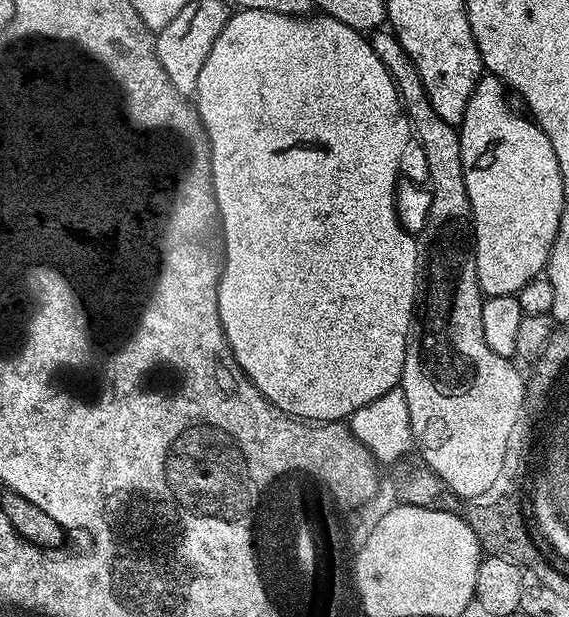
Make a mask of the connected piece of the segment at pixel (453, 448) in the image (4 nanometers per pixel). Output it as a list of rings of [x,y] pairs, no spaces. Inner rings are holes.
[[[375,31],[370,34],[369,40],[373,51],[377,51],[377,59],[385,63],[389,75],[399,92],[399,102],[403,104],[403,110],[407,113],[407,119],[411,123],[414,140],[419,141],[423,148],[423,161],[427,164],[427,180],[431,192],[431,202],[429,203],[427,225],[421,232],[421,248],[419,251],[419,278],[415,280],[415,299],[418,305],[417,321],[423,324],[423,345],[408,344],[405,363],[403,364],[403,379],[401,388],[405,395],[405,403],[409,403],[409,423],[411,424],[411,440],[417,453],[423,457],[427,464],[437,477],[443,480],[453,489],[457,496],[462,497],[465,493],[477,493],[489,486],[492,478],[496,477],[497,471],[501,468],[501,461],[505,454],[505,442],[508,440],[508,432],[511,429],[512,422],[516,417],[516,412],[522,407],[524,374],[515,370],[516,362],[514,360],[497,355],[497,351],[489,348],[489,343],[485,343],[485,331],[481,327],[481,311],[483,310],[484,295],[479,289],[479,280],[477,279],[477,267],[475,266],[475,251],[473,248],[473,226],[471,224],[471,204],[469,195],[465,191],[465,179],[463,178],[463,164],[461,163],[461,143],[459,142],[459,130],[456,126],[445,123],[441,115],[433,109],[433,103],[429,103],[429,95],[425,91],[425,83],[421,83],[421,75],[417,75],[417,67],[409,59],[405,47],[395,38],[394,33],[390,31]]]

